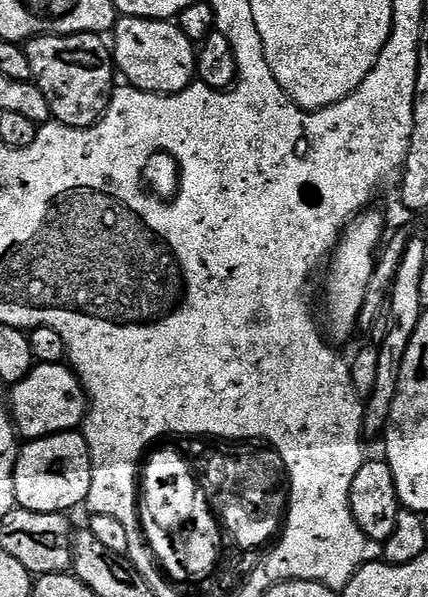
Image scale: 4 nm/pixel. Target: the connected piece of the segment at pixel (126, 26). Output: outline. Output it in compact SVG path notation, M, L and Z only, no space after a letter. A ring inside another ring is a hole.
M119 17L112 31L112 53L117 73L137 90L153 94L179 94L194 85L198 77L196 43L188 40L173 21Z

